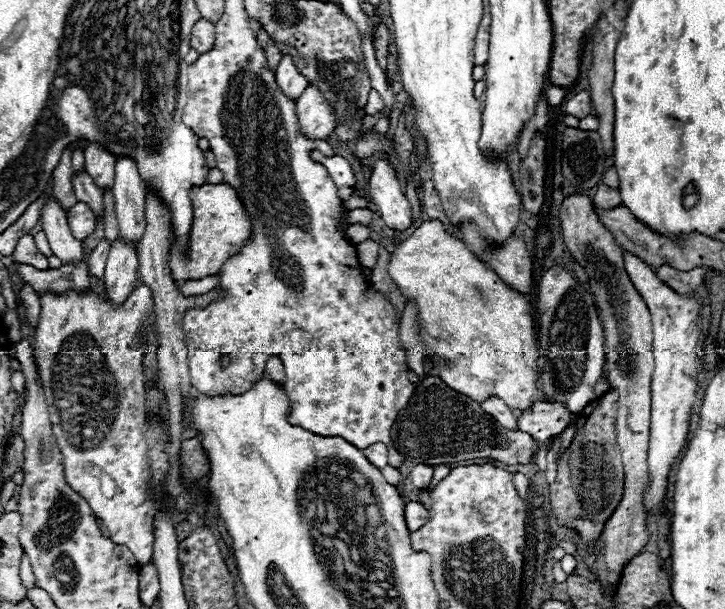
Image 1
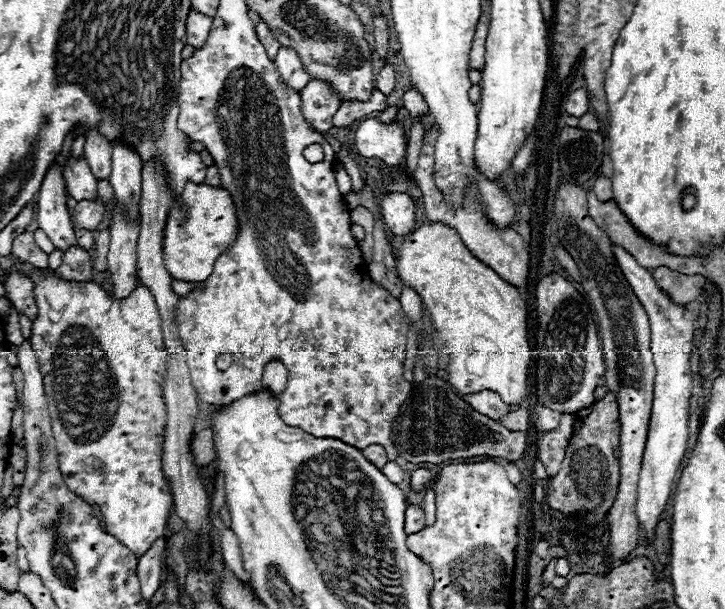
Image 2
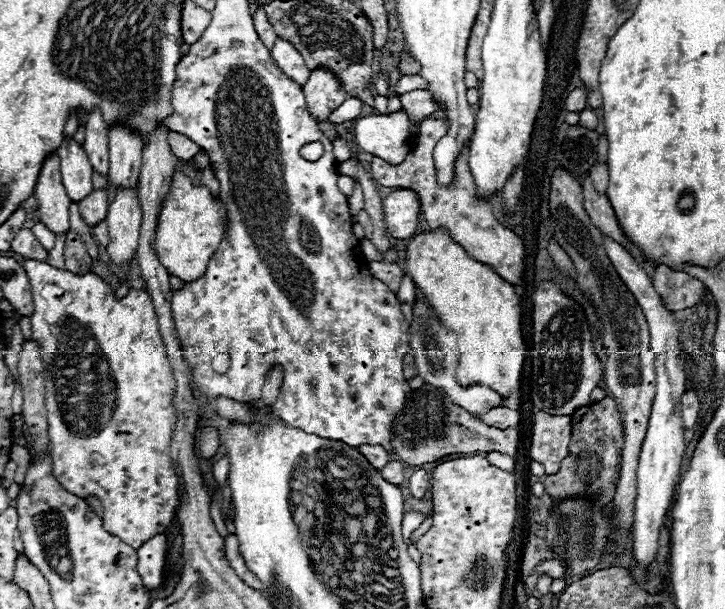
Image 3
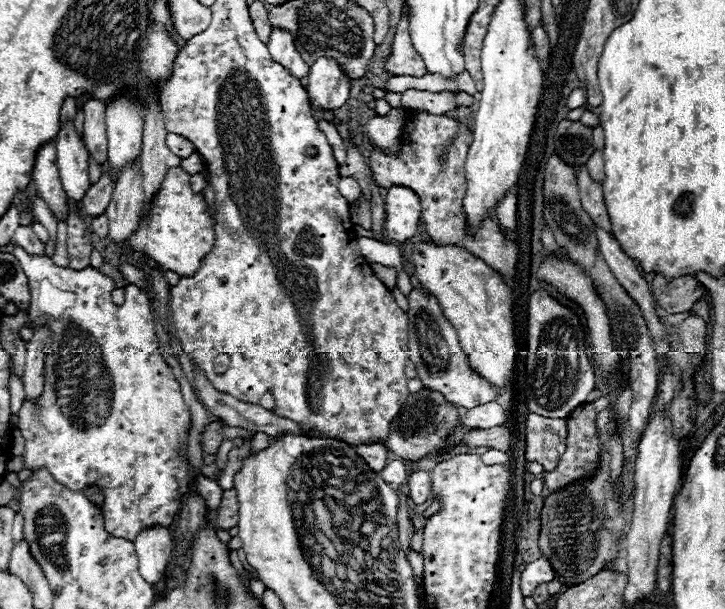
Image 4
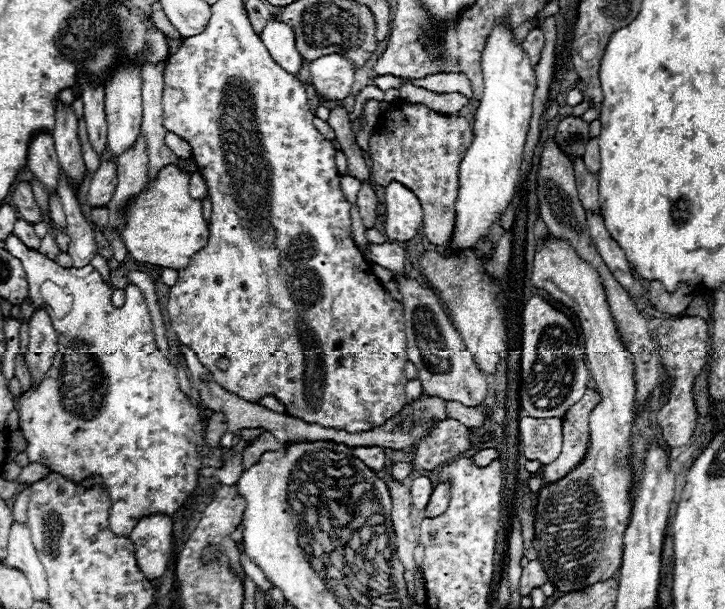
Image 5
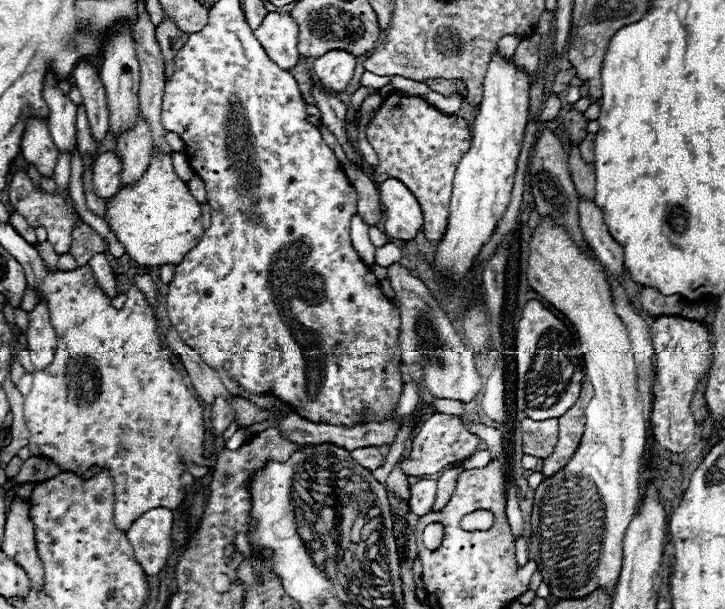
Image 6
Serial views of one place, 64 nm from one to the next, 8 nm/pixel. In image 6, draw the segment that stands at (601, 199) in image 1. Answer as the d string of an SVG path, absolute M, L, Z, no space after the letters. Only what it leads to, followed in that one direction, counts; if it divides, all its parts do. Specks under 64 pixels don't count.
M586 134L586 138L580 142L580 152L582 152L582 158L586 162L594 162L594 134Z

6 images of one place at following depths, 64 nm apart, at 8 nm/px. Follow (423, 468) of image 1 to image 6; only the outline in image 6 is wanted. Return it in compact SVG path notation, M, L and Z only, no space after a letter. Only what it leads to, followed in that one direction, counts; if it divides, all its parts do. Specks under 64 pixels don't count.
M418 480L410 486L410 494L410 510L416 516L428 514L436 498L436 480Z

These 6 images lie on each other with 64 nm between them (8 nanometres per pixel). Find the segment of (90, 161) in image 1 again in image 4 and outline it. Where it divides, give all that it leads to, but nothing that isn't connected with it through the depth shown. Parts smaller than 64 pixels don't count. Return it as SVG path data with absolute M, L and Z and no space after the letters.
M88 98L84 102L84 146L96 158L96 162L106 162L104 102L96 98Z

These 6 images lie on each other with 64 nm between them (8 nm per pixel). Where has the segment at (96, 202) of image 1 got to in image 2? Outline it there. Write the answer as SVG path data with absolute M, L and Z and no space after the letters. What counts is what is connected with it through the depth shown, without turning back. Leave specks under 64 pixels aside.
M70 156L62 170L64 170L62 174L66 180L66 190L76 202L96 198L96 178L94 178L86 158Z

